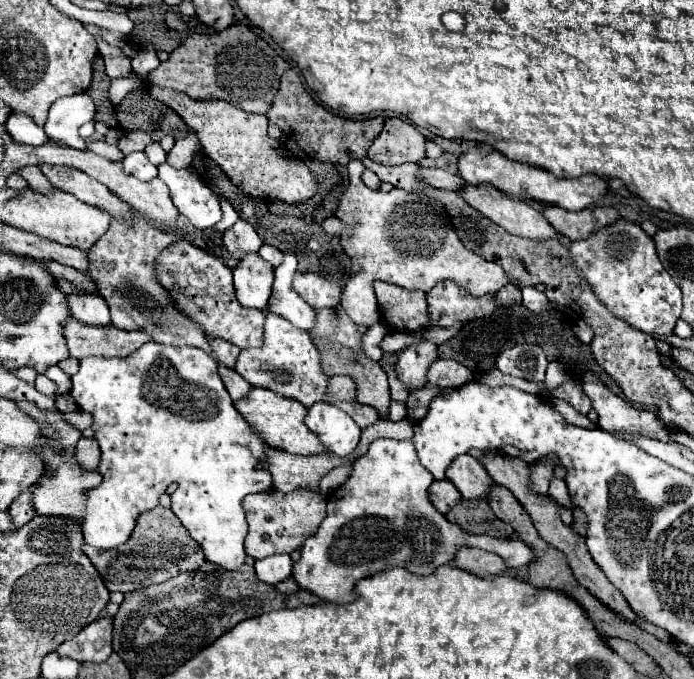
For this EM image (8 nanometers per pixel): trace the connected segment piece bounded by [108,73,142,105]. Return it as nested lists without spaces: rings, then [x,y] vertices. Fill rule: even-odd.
[[[134,73],[132,75],[128,75],[128,77],[122,77],[122,79],[112,79],[112,83],[110,83],[110,101],[114,103],[114,105],[118,105],[124,97],[126,97],[126,93],[130,93],[134,87],[138,87],[142,83],[142,79],[140,77],[136,77]]]

